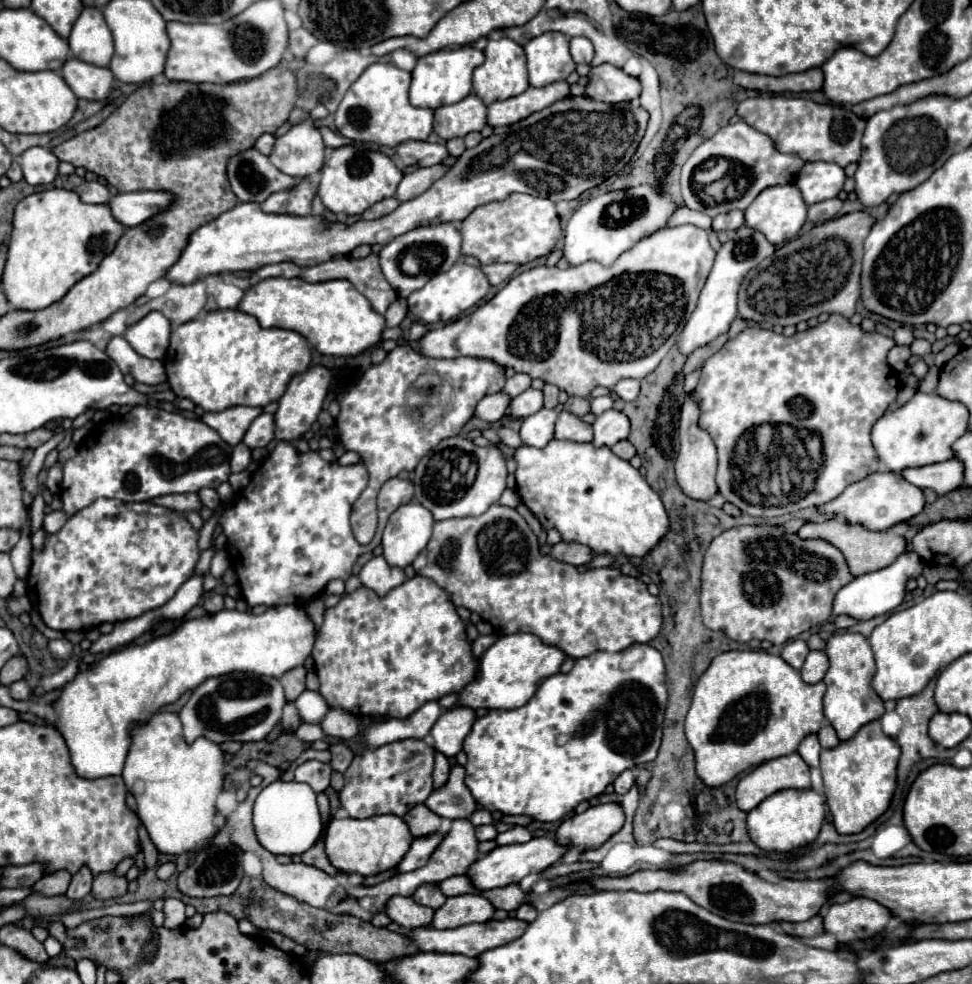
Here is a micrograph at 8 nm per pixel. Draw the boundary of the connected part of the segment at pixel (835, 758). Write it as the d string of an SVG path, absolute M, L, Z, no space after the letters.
M879 721L863 725L849 741L841 741L837 747L821 751L825 797L833 815L833 825L841 835L863 831L887 811L897 783L899 755L897 741L881 731Z

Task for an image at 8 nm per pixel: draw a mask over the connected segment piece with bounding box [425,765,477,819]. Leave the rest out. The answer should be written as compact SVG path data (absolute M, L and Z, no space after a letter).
M453 765L447 783L435 789L431 797L425 801L425 805L437 815L447 819L469 817L477 809L477 803L473 805L471 791L463 783L463 779L465 779L465 769L461 765Z

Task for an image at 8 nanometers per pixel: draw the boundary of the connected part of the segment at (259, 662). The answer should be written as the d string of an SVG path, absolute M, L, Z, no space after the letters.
M275 605L261 615L237 609L233 611L223 609L219 613L211 613L199 619L189 619L173 635L163 635L151 639L145 645L129 645L125 649L113 651L109 657L99 661L95 669L81 671L71 683L63 687L61 697L55 703L55 711L59 715L59 723L55 727L61 731L61 735L69 745L71 763L77 775L87 779L121 775L123 761L131 745L131 737L127 733L131 723L149 721L149 717L157 713L157 709L175 703L179 695L199 687L207 677L219 677L233 671L281 677L283 669L303 665L303 661L311 655L313 643L315 643L315 625L309 619L307 611L299 605Z

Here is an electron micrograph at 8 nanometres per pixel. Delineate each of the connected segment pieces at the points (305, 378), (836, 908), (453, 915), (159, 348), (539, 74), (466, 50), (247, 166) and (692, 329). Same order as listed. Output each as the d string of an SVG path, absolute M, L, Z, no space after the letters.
M323 365L309 367L305 373L295 375L291 379L285 395L279 399L279 409L275 413L275 439L277 441L291 441L309 431L309 427L315 423L323 407L323 399L329 391L329 385L331 385L331 371Z
M853 897L847 903L835 903L829 907L829 911L825 915L825 931L835 935L839 943L851 943L851 941L867 939L867 937L881 933L887 927L889 919L891 919L891 913L887 907L883 907L877 901L867 899L867 897Z
M457 895L457 897L447 897L445 905L441 905L435 911L431 925L435 929L453 929L469 923L485 923L493 917L493 913L495 909L485 897Z
M149 313L135 325L129 325L123 337L139 355L147 359L163 359L169 347L169 321L163 313Z
M543 33L523 49L527 55L529 85L533 87L565 81L575 71L575 61L569 55L569 39L563 33Z
M465 45L453 49L441 49L417 59L417 65L411 73L411 87L409 87L409 101L415 107L437 109L443 105L459 103L463 97L471 93L471 73L477 65L483 63L483 51Z
M255 147L233 155L227 163L227 177L231 191L239 201L263 203L271 193L291 189L297 179L281 173L271 165L269 157Z
M739 227L735 231L735 237L727 243L721 245L721 249L717 251L715 257L715 265L707 277L707 283L699 295L699 303L697 309L693 311L691 319L687 321L681 339L679 339L679 351L689 355L695 349L707 345L709 341L713 341L717 335L725 333L731 325L731 321L735 321L739 317L737 313L737 291L739 285L743 281L743 277L755 267L759 265L765 257L769 257L775 251L775 245L771 245L763 233L751 229L751 227Z

